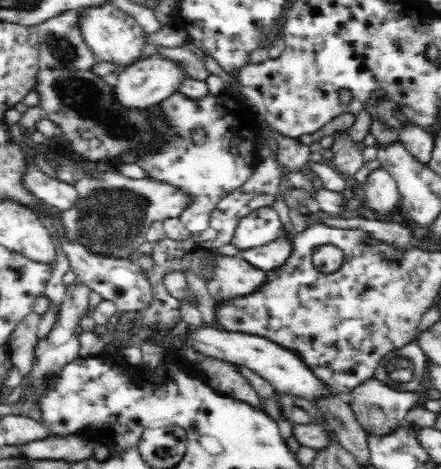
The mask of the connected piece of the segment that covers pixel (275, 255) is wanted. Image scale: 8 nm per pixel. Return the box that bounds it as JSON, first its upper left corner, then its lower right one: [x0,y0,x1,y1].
[240,233,292,271]

